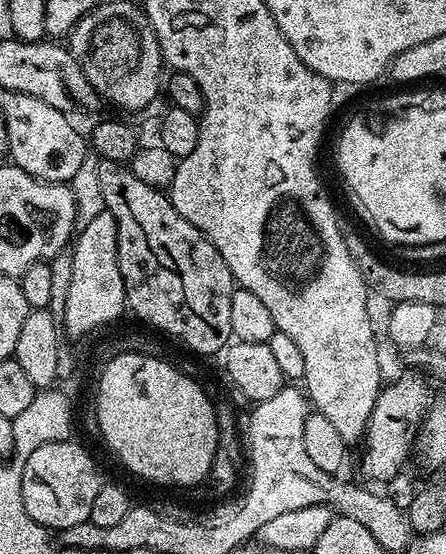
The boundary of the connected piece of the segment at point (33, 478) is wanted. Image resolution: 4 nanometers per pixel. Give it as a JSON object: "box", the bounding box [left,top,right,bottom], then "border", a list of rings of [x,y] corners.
{"box":[21,440,103,532],"border":[[[75,440],[53,441],[40,445],[28,454],[21,470],[21,491],[27,514],[48,530],[60,532],[72,525],[89,521],[92,503],[103,485],[103,477],[92,456]]]}

